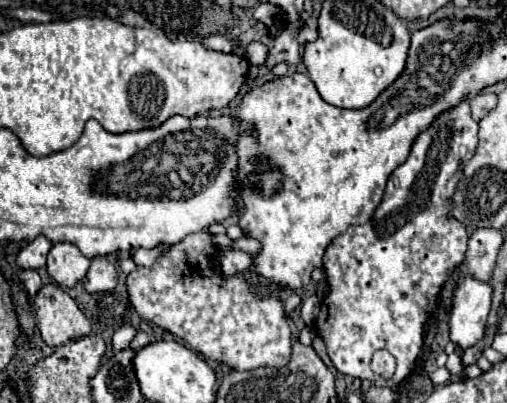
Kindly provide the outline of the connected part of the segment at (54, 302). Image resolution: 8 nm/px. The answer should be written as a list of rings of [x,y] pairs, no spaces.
[[[47,283],[33,299],[37,327],[49,347],[61,347],[69,341],[89,335],[91,323],[59,285]]]

